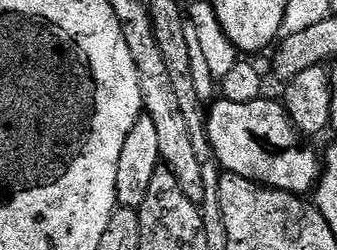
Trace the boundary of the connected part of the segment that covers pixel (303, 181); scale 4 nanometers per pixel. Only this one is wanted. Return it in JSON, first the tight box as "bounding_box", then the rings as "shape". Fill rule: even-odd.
{"bounding_box":[205,96,319,196],"shape":[[[262,96],[247,104],[235,104],[235,100],[221,98],[214,106],[208,107],[205,131],[213,149],[214,159],[222,171],[243,176],[247,180],[259,183],[260,186],[270,186],[272,190],[302,196],[308,195],[319,181],[319,154],[301,147],[302,135],[298,134],[289,113],[280,101],[272,102],[268,96]]]}

